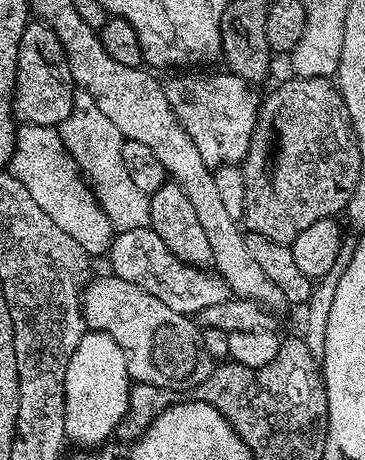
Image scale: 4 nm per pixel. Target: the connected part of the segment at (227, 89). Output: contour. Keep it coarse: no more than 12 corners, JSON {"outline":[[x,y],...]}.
{"outline":[[188,70],[164,93],[202,162],[248,153],[262,103],[251,83]]}

